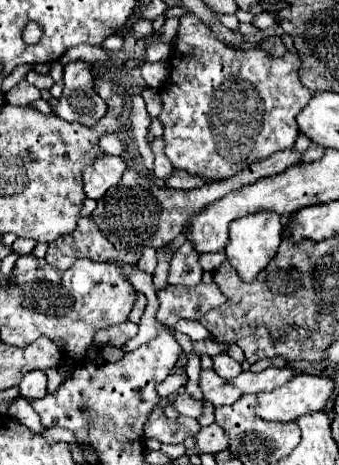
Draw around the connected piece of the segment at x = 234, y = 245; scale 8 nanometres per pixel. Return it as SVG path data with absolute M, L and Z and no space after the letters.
M275 211L249 213L231 223L229 245L225 247L225 255L231 261L231 265L237 269L239 277L249 283L249 281L253 281L253 275L263 271L267 267L267 263L273 259L273 255L277 253L277 247L281 243L281 237L283 237L283 223Z

